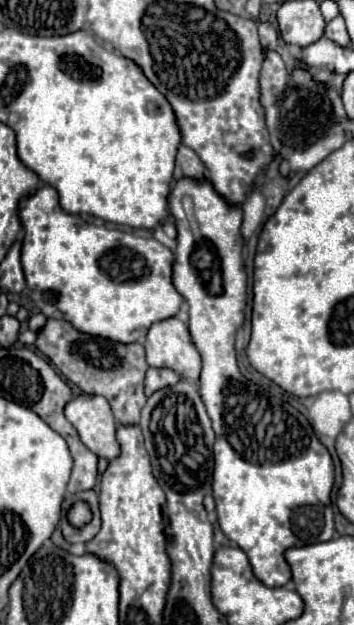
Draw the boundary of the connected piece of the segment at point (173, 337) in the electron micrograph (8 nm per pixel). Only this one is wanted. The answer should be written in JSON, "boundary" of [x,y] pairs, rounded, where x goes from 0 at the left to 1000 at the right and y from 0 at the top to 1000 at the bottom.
{"boundary":[[[500,507],[427,520],[410,546],[421,587],[472,587],[500,600],[556,610],[568,597],[568,571],[551,558],[534,526]]]}

